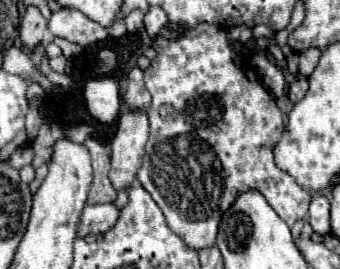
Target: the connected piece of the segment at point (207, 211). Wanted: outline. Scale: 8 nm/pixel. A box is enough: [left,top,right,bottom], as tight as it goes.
[137,23,311,249]

